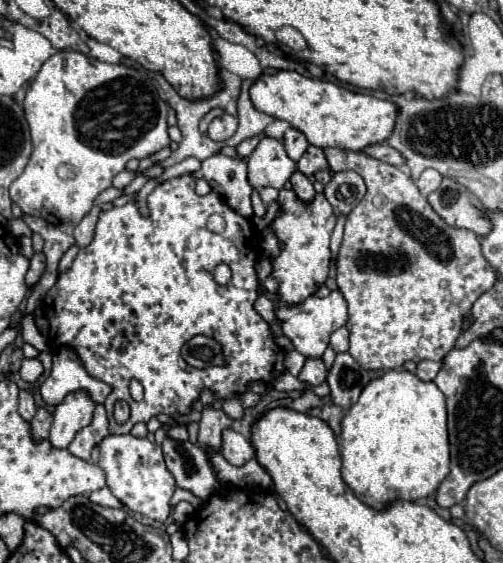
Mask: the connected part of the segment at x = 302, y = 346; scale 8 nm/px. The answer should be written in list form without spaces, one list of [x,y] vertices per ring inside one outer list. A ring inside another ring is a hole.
[[[332,291],[324,299],[312,295],[304,303],[294,305],[294,307],[290,307],[290,305],[286,305],[282,301],[274,301],[274,307],[276,307],[276,317],[280,321],[282,333],[292,341],[294,349],[298,353],[302,353],[304,357],[308,357],[308,359],[320,359],[322,353],[328,347],[332,331],[336,331],[338,327],[346,325],[346,321],[348,321],[346,299],[340,295],[340,291]]]

